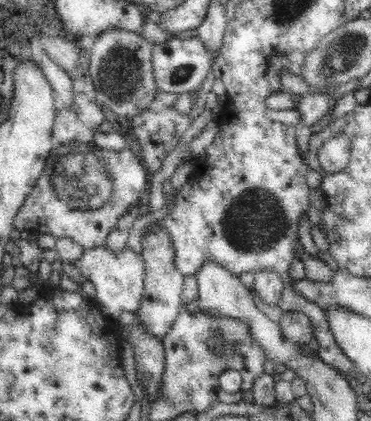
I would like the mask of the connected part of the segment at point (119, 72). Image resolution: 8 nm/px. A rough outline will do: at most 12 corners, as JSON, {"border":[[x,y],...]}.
{"border":[[109,28],[89,42],[96,103],[130,119],[157,96],[153,44]]}

